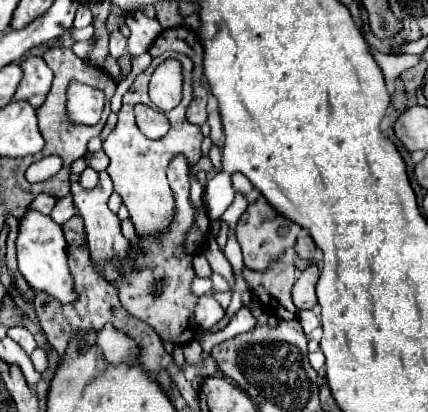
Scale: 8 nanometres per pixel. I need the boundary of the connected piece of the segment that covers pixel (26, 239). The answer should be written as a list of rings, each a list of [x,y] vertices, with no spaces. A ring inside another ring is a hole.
[[[29,209],[19,219],[17,259],[19,259],[19,271],[33,291],[43,291],[59,299],[61,303],[77,301],[77,293],[73,289],[73,277],[67,265],[67,241],[65,241],[61,225],[57,225],[51,217]]]

